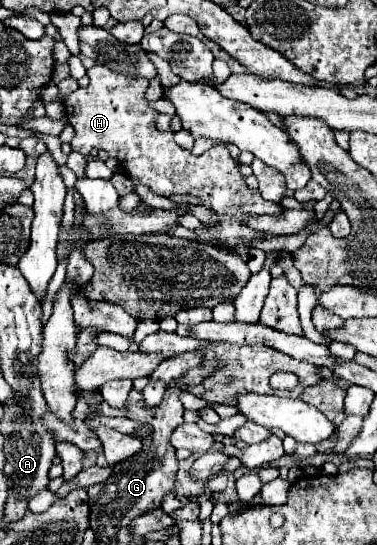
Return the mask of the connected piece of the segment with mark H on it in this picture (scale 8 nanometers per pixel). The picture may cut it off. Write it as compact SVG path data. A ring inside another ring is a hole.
M96 64L88 70L88 78L90 78L88 86L78 88L68 96L60 96L60 90L58 90L56 84L48 84L48 86L38 88L40 102L60 100L64 104L66 118L72 124L74 132L76 132L76 136L70 142L74 152L90 156L90 152L104 150L104 152L108 152L110 158L116 158L124 166L124 172L132 182L140 182L140 184L148 186L154 194L166 196L166 198L176 196L176 194L188 194L188 196L198 198L202 202L202 206L210 208L218 216L216 224L212 224L212 226L202 224L200 228L194 230L196 236L198 236L198 242L202 242L202 244L212 244L216 248L226 248L228 252L236 252L236 246L246 246L248 248L250 242L264 240L266 234L246 226L244 218L246 216L264 216L264 214L278 216L278 214L284 214L284 208L278 202L264 200L258 190L248 188L246 178L240 174L234 158L228 154L228 150L224 146L216 146L216 148L210 148L208 152L204 152L200 156L194 156L190 150L180 148L174 142L172 132L160 132L156 128L156 118L158 118L160 112L150 108L150 100L146 98L146 90L148 90L150 82L146 82L144 78L130 78L126 74L120 74L120 72L112 72L110 68L100 66L100 64Z

